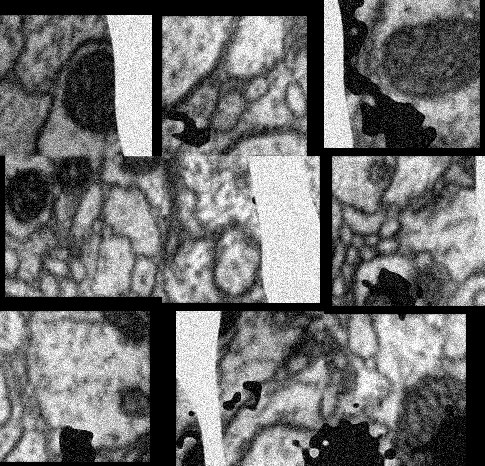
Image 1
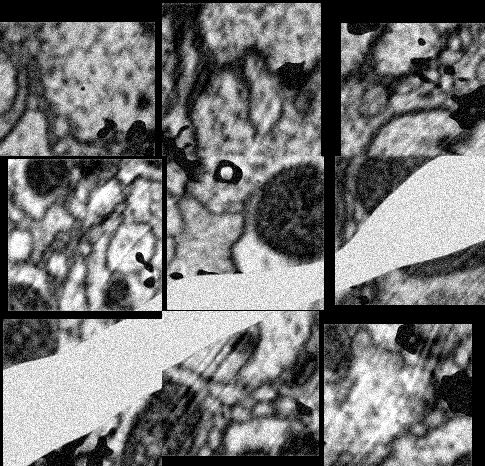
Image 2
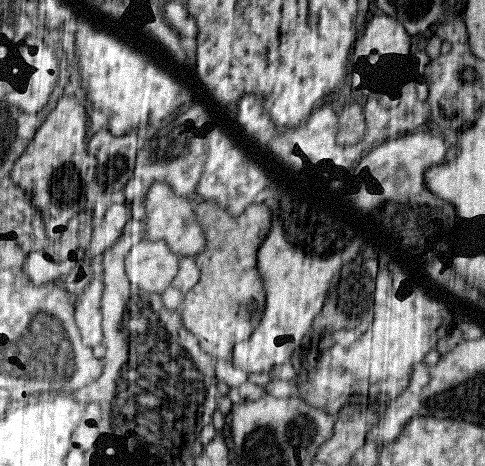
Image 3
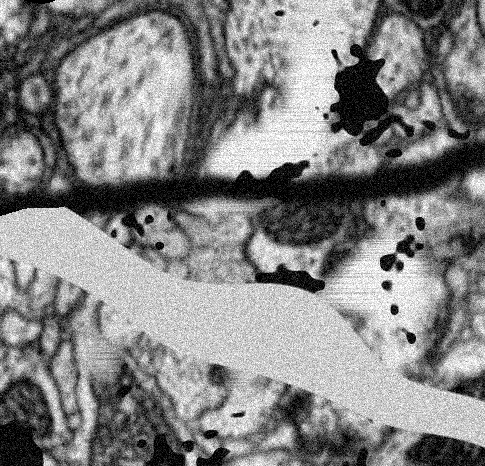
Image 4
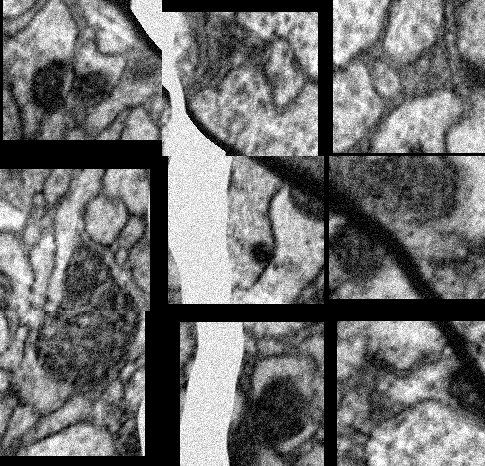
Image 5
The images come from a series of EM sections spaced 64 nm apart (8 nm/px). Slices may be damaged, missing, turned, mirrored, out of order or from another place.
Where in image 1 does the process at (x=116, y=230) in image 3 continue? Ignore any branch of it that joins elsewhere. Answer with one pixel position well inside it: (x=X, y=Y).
(x=89, y=208)

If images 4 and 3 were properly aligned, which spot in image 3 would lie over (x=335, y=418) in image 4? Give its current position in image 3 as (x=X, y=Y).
(x=357, y=365)

